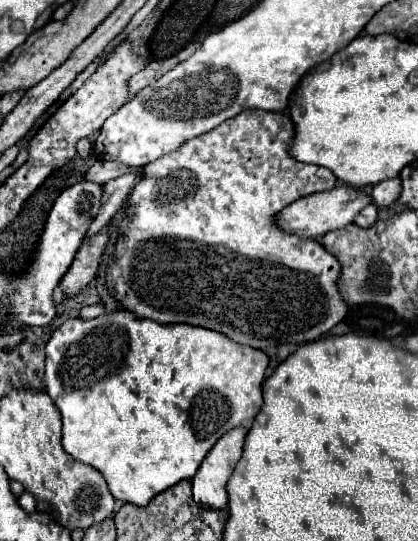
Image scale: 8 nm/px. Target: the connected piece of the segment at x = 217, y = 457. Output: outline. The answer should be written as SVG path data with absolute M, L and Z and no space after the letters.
M234 428L226 432L206 454L196 476L192 478L192 492L196 504L212 510L222 510L228 506L226 482L242 456L246 430Z

